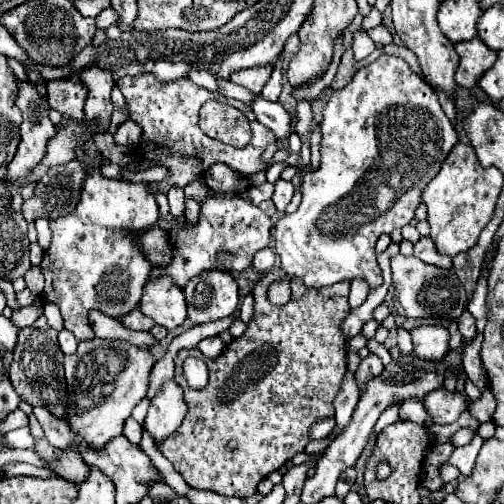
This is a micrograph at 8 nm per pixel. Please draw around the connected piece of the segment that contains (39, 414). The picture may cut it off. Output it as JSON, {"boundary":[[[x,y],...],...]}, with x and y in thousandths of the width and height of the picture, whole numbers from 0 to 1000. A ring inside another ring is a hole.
{"boundary":[[[71,806],[67,810],[67,825],[79,837],[79,845],[87,849],[91,873],[107,885],[107,889],[135,889],[135,881],[143,881],[143,857],[135,857],[135,841],[127,841],[127,833],[103,825],[91,810]]]}

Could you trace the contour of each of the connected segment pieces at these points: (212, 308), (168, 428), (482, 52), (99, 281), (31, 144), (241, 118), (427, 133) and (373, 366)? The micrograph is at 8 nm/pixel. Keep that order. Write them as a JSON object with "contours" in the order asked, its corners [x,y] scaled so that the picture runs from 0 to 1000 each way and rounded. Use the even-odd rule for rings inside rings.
{"contours":[[[[421,536],[381,552],[365,571],[373,635],[413,643],[456,627],[472,607],[472,567],[452,540]]],[[[337,754],[298,794],[286,849],[302,865],[302,873],[317,881],[317,873],[329,873],[333,865],[341,865],[341,857],[349,857],[369,825],[369,813],[373,806],[361,794],[361,770],[345,754]]],[[[952,75],[933,83],[905,87],[905,103],[913,111],[913,131],[905,143],[905,167],[917,175],[940,175],[956,147],[972,139],[988,115],[980,99],[972,99]]],[[[179,333],[167,353],[167,373],[159,385],[159,397],[143,425],[99,437],[103,456],[103,484],[87,500],[83,516],[83,540],[91,552],[87,567],[87,595],[107,599],[119,607],[127,651],[139,655],[155,679],[187,671],[183,651],[175,643],[175,619],[198,615],[222,631],[238,631],[266,615],[278,603],[282,571],[294,560],[294,544],[302,536],[302,524],[286,512],[286,504],[270,488],[250,488],[254,472],[246,468],[254,456],[282,460],[294,456],[313,440],[313,405],[302,381],[294,381],[294,361],[258,361],[246,353],[210,353],[198,333]]],[[[36,155],[36,194],[32,210],[44,222],[44,246],[40,246],[40,286],[28,317],[16,325],[12,357],[52,349],[87,310],[91,282],[103,274],[107,246],[95,234],[99,206],[71,171],[56,159]]],[[[431,200],[405,204],[397,218],[397,254],[417,274],[429,274],[464,294],[484,294],[500,274],[500,258],[492,234],[458,210],[446,210]]],[[[758,107],[738,127],[730,127],[726,135],[714,135],[698,163],[679,175],[675,183],[663,183],[643,214],[643,238],[639,238],[639,282],[635,282],[635,329],[619,341],[611,341],[599,357],[599,401],[591,409],[591,417],[583,425],[567,425],[560,429],[552,440],[548,440],[548,452],[544,452],[544,496],[548,504],[556,508],[556,528],[560,536],[571,544],[571,548],[583,548],[583,552],[595,552],[607,567],[615,571],[639,571],[639,567],[655,567],[663,560],[675,560],[675,556],[698,556],[698,552],[722,552],[734,571],[750,571],[758,563],[758,536],[746,520],[746,500],[742,500],[742,488],[746,488],[746,476],[754,464],[774,464],[778,456],[786,452],[798,452],[806,444],[813,444],[813,437],[821,433],[821,417],[825,409],[837,401],[837,381],[849,365],[849,357],[857,357],[877,321],[885,317],[889,302],[901,294],[901,286],[909,282],[909,266],[905,258],[897,254],[893,238],[885,234],[873,202],[869,202],[869,190],[861,183],[861,175],[849,175],[849,167],[825,151],[806,123],[784,111],[770,107]]],[[[730,702],[730,706],[718,710],[718,718],[714,718],[714,726],[710,726],[710,734],[706,734],[706,750],[710,750],[714,758],[722,758],[722,754],[730,754],[734,746],[754,742],[758,734],[762,734],[762,726],[758,726],[754,710],[750,710],[746,702]]]]}

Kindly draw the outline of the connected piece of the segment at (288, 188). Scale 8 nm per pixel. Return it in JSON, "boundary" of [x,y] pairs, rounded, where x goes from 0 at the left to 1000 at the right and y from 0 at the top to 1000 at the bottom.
{"boundary":[[[560,353],[552,361],[544,361],[544,389],[540,389],[540,397],[544,397],[552,421],[567,417],[567,409],[579,397],[579,389],[583,389],[583,365],[579,361],[567,361]]]}

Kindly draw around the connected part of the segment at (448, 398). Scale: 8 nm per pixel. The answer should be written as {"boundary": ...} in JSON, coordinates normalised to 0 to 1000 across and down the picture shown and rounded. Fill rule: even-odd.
{"boundary":[[[865,770],[841,786],[841,806],[861,837],[893,841],[905,837],[909,825],[925,813],[925,794],[909,774],[889,778],[885,770]]]}

